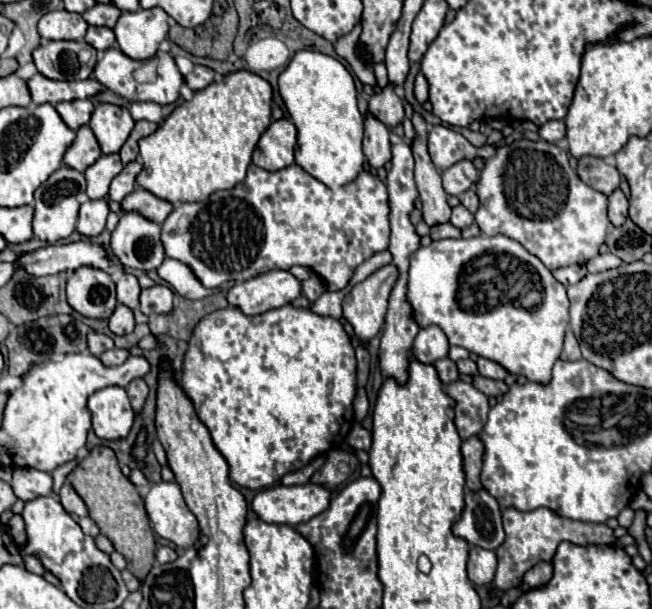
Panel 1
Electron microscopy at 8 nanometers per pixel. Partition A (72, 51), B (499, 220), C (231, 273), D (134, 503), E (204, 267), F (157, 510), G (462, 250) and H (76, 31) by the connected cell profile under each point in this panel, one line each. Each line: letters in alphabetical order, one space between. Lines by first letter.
A
B
C E
D
F
G
H

